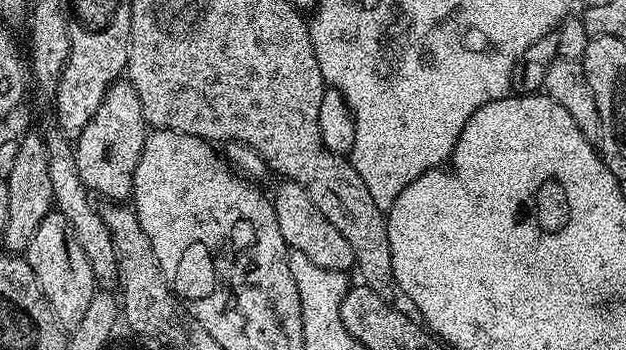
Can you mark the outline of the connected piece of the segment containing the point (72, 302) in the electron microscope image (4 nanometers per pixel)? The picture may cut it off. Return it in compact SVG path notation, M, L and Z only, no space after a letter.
M50 211L43 223L39 223L35 235L31 235L31 243L23 256L31 271L35 271L35 279L62 329L73 330L81 322L91 303L95 278L91 263L87 263L87 255L83 255L83 247L79 247L79 239L75 239L75 231L71 231L71 223L67 223L61 213Z

